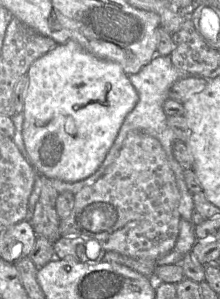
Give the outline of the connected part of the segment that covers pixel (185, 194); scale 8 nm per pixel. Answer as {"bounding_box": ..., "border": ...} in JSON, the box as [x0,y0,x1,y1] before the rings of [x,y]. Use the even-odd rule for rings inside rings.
{"bounding_box":[51,53,196,222],"border":[[[157,53],[154,56],[154,58],[146,66],[144,66],[138,73],[131,74],[128,76],[130,82],[135,87],[138,93],[139,99],[134,109],[127,115],[124,122],[122,123],[122,126],[120,127],[120,130],[113,145],[111,146],[110,150],[108,151],[104,161],[102,162],[98,170],[91,176],[83,180],[80,180],[79,183],[71,184],[62,182],[62,180],[59,179],[51,179],[51,185],[58,191],[58,193],[69,191],[75,195],[83,187],[94,184],[96,180],[98,180],[104,174],[106,169],[115,160],[127,135],[132,131],[140,131],[144,134],[155,137],[161,143],[163,149],[166,152],[170,167],[175,174],[175,179],[180,191],[179,211],[181,217],[189,222],[192,222],[192,212],[194,210],[193,194],[189,191],[184,179],[185,169],[179,164],[179,162],[174,157],[173,144],[177,139],[168,125],[167,122],[168,116],[164,112],[163,104],[169,98],[169,90],[177,80],[184,78],[186,76],[196,76],[196,75],[189,75],[186,72],[175,67],[170,56],[162,56]]]}

